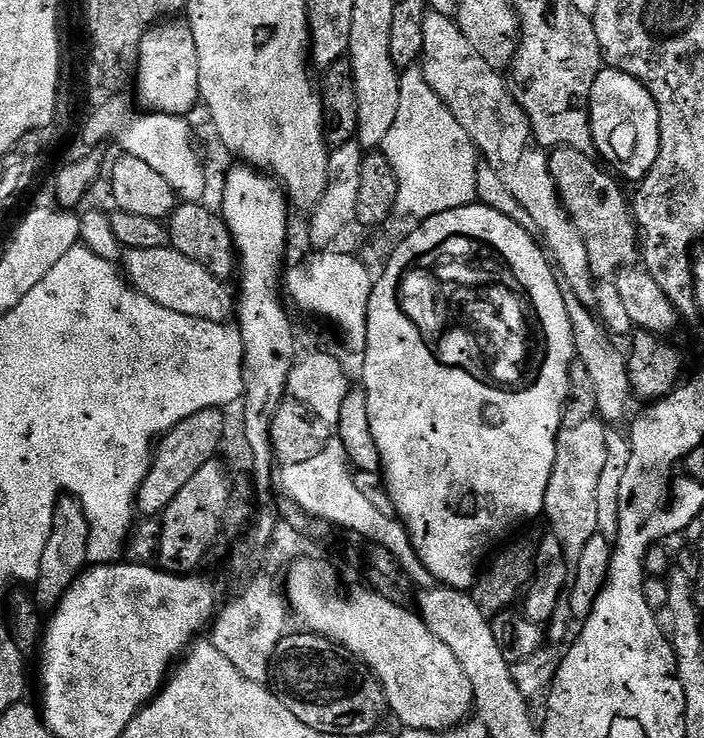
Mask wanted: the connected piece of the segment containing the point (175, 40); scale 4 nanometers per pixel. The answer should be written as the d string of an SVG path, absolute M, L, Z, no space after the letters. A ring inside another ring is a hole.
M180 18L156 22L140 39L140 60L134 73L136 96L147 111L162 116L189 115L195 104L201 103L198 86L198 46L194 46L194 30Z

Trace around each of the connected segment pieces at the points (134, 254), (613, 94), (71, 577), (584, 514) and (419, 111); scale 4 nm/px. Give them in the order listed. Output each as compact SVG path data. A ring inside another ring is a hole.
M170 246L158 250L127 249L122 256L122 275L136 291L158 302L158 306L166 306L166 310L174 310L174 314L219 324L225 323L233 315L233 293L231 296L224 289L227 287L218 277L210 274L206 266L198 266L198 262L190 262L186 254Z
M605 67L598 74L588 99L588 117L592 120L592 142L597 157L621 181L639 182L654 166L660 149L660 115L654 98L630 74Z
M67 494L61 495L52 515L50 538L46 538L46 550L42 550L42 562L34 585L34 599L37 605L41 609L55 609L66 594L66 590L88 567L88 523L86 516L78 500Z
M599 418L582 422L579 426L561 427L560 437L556 439L556 453L554 454L554 470L550 474L550 482L546 486L543 515L548 516L551 535L558 538L564 548L564 559L575 562L582 554L586 542L598 534L597 491L601 473L606 459L606 424Z
M419 67L403 69L398 115L379 151L384 153L398 178L396 212L399 215L413 216L413 221L423 222L476 200L476 147L448 107L430 90Z

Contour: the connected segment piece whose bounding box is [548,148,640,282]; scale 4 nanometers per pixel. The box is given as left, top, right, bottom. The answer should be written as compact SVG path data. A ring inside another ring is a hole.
M557 148L548 158L548 169L560 201L564 203L578 234L582 234L582 242L586 242L592 275L597 281L604 282L607 276L615 277L623 268L631 268L640 260L640 244L629 197L624 197L617 177L607 171L600 172L599 167L601 165L592 156L573 148Z

